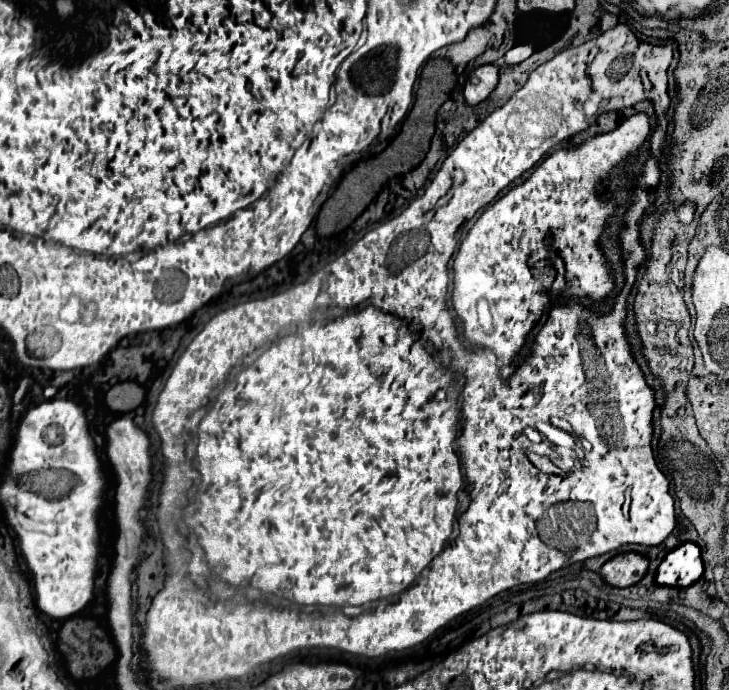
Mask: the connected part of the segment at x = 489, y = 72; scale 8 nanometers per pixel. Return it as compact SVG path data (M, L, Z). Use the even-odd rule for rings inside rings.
M484 64L484 66L476 68L464 86L466 104L476 106L482 100L486 100L490 96L490 92L496 88L498 78L500 78L500 68L496 64Z

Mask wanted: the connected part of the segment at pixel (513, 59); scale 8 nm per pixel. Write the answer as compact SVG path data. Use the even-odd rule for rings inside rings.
M518 44L518 46L514 46L512 50L506 52L504 62L506 62L506 64L520 64L520 62L524 62L526 58L530 58L532 54L534 54L534 46L532 46L532 44Z

